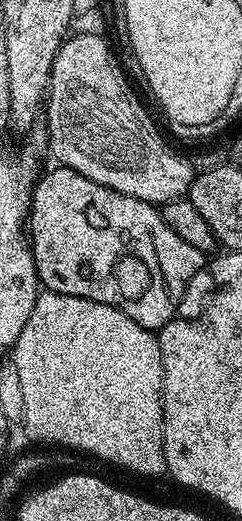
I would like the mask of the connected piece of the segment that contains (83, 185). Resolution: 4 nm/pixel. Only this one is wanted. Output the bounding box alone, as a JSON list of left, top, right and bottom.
[29,168,204,331]

